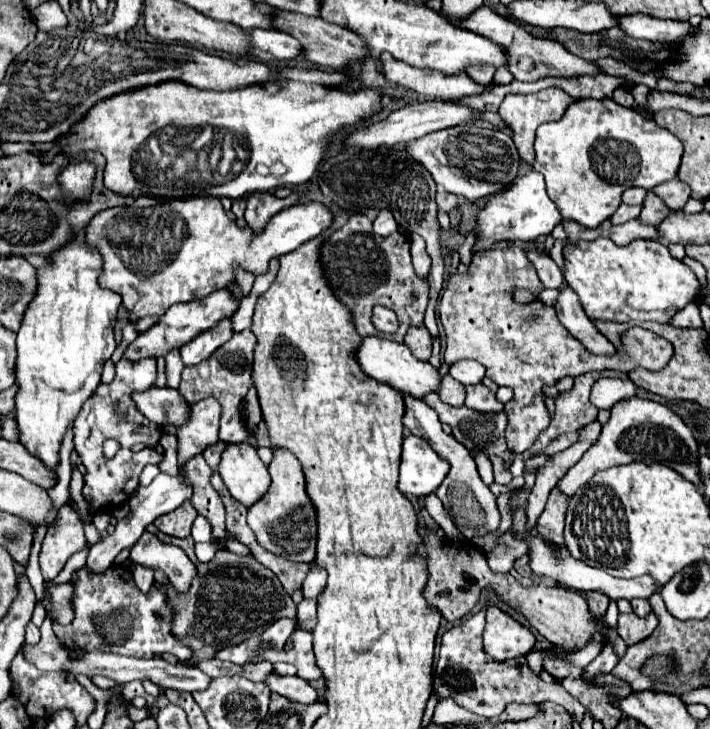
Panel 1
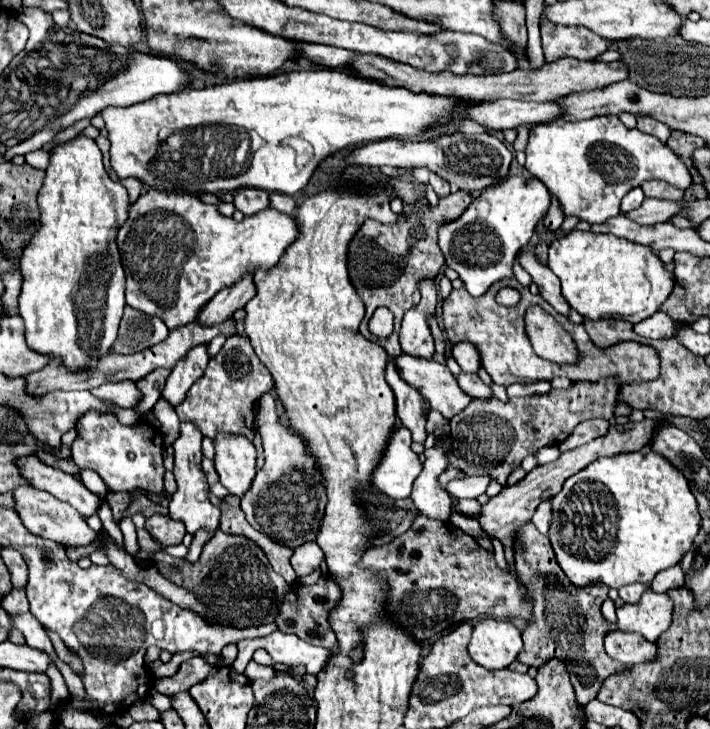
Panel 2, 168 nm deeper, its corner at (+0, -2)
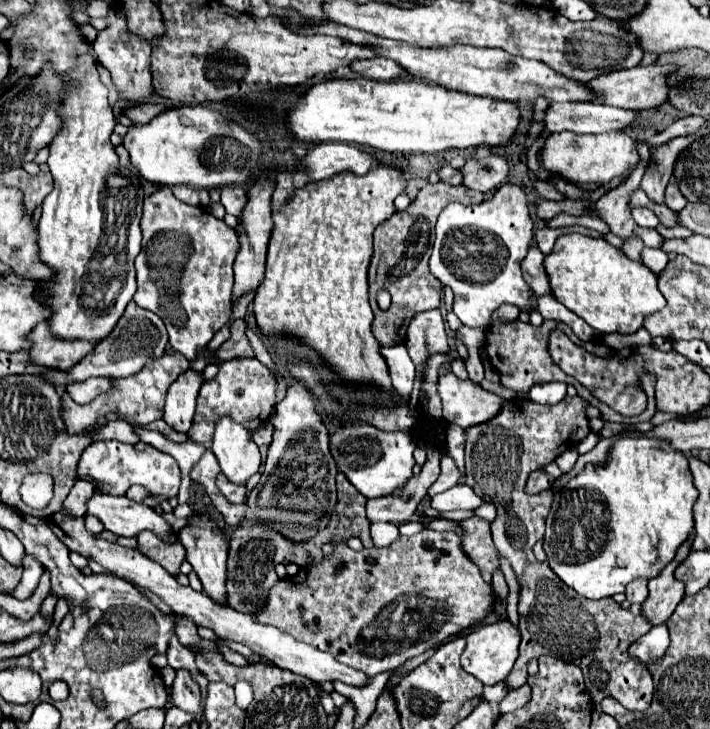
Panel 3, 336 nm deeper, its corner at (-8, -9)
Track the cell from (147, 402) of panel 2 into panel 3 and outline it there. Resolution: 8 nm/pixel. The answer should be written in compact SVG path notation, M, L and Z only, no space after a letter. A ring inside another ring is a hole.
M167 347L167 355L163 355L161 359L155 359L155 363L151 363L149 367L143 367L143 371L139 371L137 375L125 377L125 379L117 379L115 383L115 391L109 391L107 395L99 395L99 399L87 403L87 405L79 405L75 403L69 393L65 391L61 395L61 417L65 421L65 429L69 435L81 433L87 427L91 427L91 423L95 425L99 417L107 417L111 413L115 413L119 419L123 421L133 421L139 425L147 425L151 421L157 421L163 417L163 403L165 403L165 395L169 385L183 373L189 369L189 361L177 353L175 349Z

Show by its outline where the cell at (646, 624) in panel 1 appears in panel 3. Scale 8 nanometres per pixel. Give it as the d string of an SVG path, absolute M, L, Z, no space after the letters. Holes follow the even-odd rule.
M691 539L687 543L683 543L683 547L679 547L675 559L659 573L659 577L655 577L655 579L649 581L649 597L643 603L641 615L653 627L665 625L671 619L675 607L679 605L679 601L685 595L685 587L683 587L683 583L675 581L673 571L689 555L689 551L691 551Z

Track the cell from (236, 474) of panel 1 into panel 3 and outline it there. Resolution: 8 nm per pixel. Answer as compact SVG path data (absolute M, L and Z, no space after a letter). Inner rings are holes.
M227 417L217 423L211 451L215 453L225 477L235 485L247 485L249 477L261 467L261 453L251 439L251 433Z

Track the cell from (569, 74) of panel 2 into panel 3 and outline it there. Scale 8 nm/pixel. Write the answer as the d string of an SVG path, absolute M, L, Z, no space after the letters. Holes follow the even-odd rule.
M647 65L647 67L633 67L633 69L621 69L611 71L605 75L599 75L587 83L587 89L593 93L593 103L599 105L613 105L623 109L655 109L667 99L667 85L665 75L671 73L675 67L661 67L661 65Z

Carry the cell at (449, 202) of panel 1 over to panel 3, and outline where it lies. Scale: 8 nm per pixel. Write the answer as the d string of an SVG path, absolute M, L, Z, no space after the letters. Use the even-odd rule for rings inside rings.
M445 165L439 169L439 179L447 185L461 185L463 183L463 177L459 177L459 171L453 169L451 165Z

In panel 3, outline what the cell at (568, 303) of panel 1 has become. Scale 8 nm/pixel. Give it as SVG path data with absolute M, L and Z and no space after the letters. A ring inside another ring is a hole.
M533 243L529 247L527 257L521 261L521 271L525 281L531 285L531 289L535 291L535 295L553 295L551 293L551 285L549 285L549 277L547 271L543 267L545 255L539 251L539 247Z

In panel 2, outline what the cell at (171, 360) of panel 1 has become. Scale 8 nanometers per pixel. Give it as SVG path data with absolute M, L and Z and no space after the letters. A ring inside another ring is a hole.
M159 398L159 402L155 404L153 412L161 422L161 434L163 434L165 446L171 446L179 438L179 424L181 424L177 414L175 414L175 410L163 398Z

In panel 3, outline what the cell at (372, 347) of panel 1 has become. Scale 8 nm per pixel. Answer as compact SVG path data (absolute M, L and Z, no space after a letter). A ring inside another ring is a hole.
M453 373L439 375L437 391L443 401L443 419L463 429L485 423L503 405L503 399L495 393L475 387L469 379L463 381Z

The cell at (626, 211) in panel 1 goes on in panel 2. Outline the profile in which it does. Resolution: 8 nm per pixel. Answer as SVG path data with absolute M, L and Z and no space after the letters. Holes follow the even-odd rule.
M645 198L645 202L625 216L631 218L637 224L657 224L657 222L669 222L673 216L681 214L685 200L671 202L671 200L657 200L657 198Z

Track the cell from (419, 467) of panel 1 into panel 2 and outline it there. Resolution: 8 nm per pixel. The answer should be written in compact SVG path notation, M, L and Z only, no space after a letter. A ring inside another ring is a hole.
M393 428L391 440L383 452L383 460L379 460L369 480L371 486L393 500L409 498L411 486L423 468L417 454L411 450L411 442L411 432L407 428Z

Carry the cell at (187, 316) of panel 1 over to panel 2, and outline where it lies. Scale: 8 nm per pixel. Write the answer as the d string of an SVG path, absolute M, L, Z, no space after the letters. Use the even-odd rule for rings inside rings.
M243 276L235 284L223 288L219 294L215 294L215 298L199 312L197 320L201 324L209 324L209 326L219 324L219 322L231 318L233 312L243 308L253 296L255 296L253 276Z

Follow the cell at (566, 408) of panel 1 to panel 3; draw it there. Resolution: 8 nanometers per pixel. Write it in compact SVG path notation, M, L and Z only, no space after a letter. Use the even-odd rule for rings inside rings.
M579 395L565 397L551 407L527 399L503 403L493 419L473 425L465 433L465 483L487 503L497 505L497 517L491 525L495 547L511 563L521 585L521 647L519 659L505 679L509 687L515 689L527 683L527 665L531 659L551 655L581 667L593 703L615 697L627 709L645 711L653 697L653 677L647 667L639 667L639 663L627 655L627 647L645 635L651 625L643 617L635 617L631 611L619 607L613 597L599 601L583 599L551 571L549 563L539 563L533 553L533 545L543 539L553 493L541 491L533 497L525 495L527 477L541 465L555 461L565 449L577 447L579 441L591 433L587 407L589 403Z

